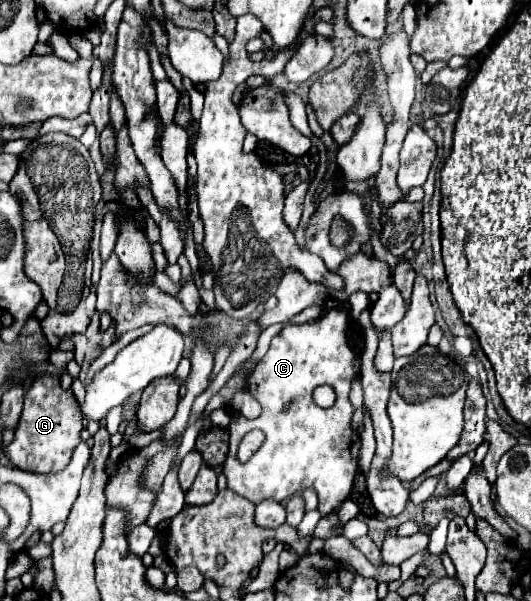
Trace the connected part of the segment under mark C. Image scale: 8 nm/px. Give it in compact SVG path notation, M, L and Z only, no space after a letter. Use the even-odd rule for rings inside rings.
M330 310L318 322L306 324L286 324L278 336L272 338L270 350L266 356L256 364L256 368L248 376L248 392L262 404L262 416L256 420L244 418L240 414L232 416L228 432L230 432L230 452L224 462L224 476L228 480L228 488L236 494L248 498L252 504L260 504L262 500L286 500L292 496L302 494L304 490L312 488L318 494L318 512L328 516L334 512L350 494L352 482L356 476L358 466L358 452L360 452L360 438L352 430L352 414L354 406L350 404L350 380L352 380L352 362L354 352L346 344L346 316ZM320 384L328 384L336 392L336 404L330 408L320 408L312 400L312 390ZM250 430L262 430L266 434L264 444L252 454L248 462L240 462L236 452L238 444Z

